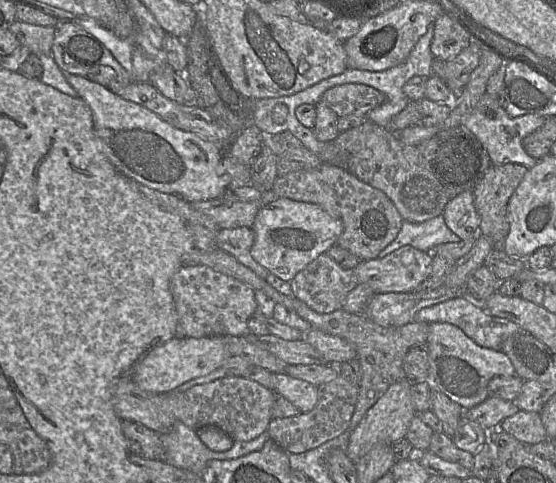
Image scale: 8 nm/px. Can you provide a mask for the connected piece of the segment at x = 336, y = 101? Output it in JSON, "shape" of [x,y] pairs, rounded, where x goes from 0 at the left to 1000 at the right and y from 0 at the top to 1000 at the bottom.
{"shape":[[[622,172],[595,180],[577,201],[577,211],[610,242],[629,236],[660,238],[664,230],[692,209],[694,199],[689,190],[646,172]]]}

